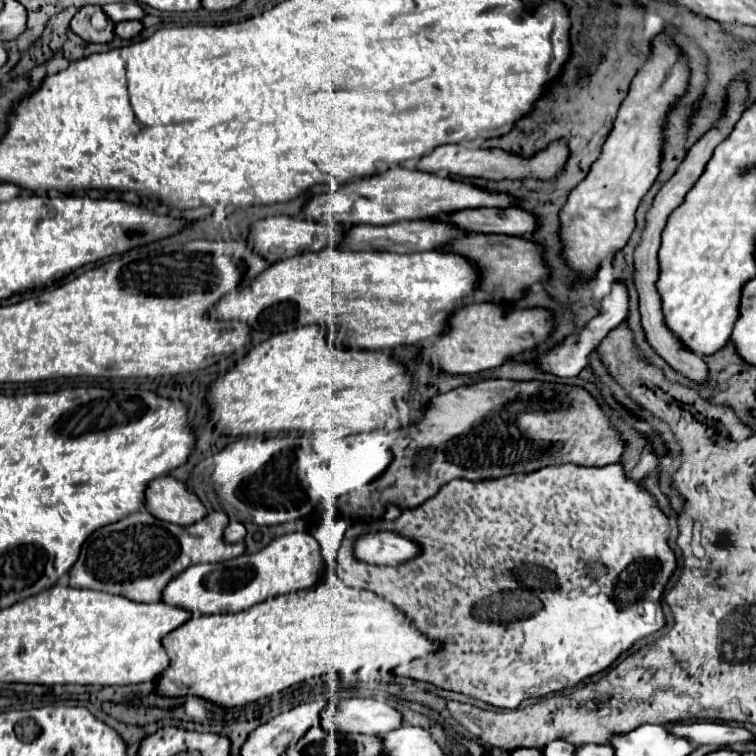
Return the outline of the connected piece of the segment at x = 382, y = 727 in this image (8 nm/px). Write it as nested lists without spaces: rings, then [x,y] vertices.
[[[372,698],[336,700],[320,714],[320,726],[330,734],[386,734],[402,724],[400,714]]]

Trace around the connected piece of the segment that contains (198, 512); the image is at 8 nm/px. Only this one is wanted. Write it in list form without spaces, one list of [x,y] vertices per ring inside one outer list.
[[[172,476],[152,480],[144,492],[144,504],[158,520],[178,526],[190,526],[208,514],[208,506]]]

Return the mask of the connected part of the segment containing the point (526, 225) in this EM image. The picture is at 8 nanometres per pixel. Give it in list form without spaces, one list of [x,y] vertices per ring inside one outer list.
[[[468,208],[448,216],[448,222],[464,232],[520,236],[532,232],[536,218],[520,208]]]

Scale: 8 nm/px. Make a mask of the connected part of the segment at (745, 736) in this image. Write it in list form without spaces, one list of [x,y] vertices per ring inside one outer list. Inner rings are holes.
[[[694,722],[694,724],[668,724],[666,726],[672,736],[686,738],[694,746],[700,744],[712,744],[718,748],[732,746],[736,742],[744,740],[754,740],[754,736],[738,726],[728,726],[728,724],[714,724],[714,722]]]

